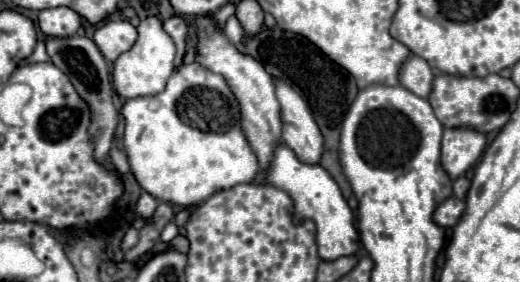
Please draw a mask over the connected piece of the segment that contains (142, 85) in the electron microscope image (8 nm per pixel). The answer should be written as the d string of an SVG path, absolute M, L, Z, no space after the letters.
M148 16L140 20L136 44L128 52L120 54L118 60L114 62L112 82L114 82L116 92L126 100L162 92L166 86L166 80L170 78L174 70L174 56L176 56L176 46L172 38L166 34L166 30L162 28L162 20L156 16Z

